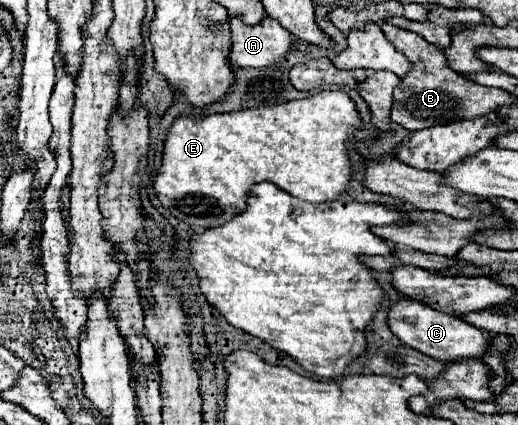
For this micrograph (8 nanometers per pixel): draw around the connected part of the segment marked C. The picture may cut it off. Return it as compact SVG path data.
M400 299L390 305L388 327L408 347L422 351L424 355L430 355L440 361L446 361L446 359L452 361L452 359L464 359L464 357L480 359L490 345L490 335L486 331L474 325L468 325L456 315L434 311L428 305L412 301L412 299Z

